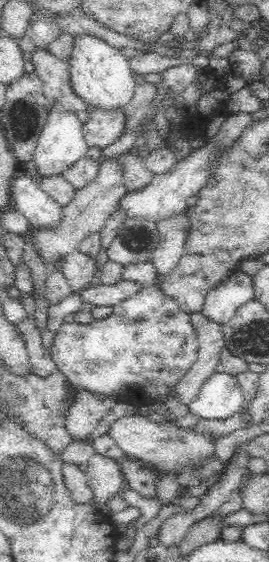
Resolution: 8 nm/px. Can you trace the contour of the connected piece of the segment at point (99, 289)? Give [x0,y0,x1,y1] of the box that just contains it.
[81,279,142,308]

